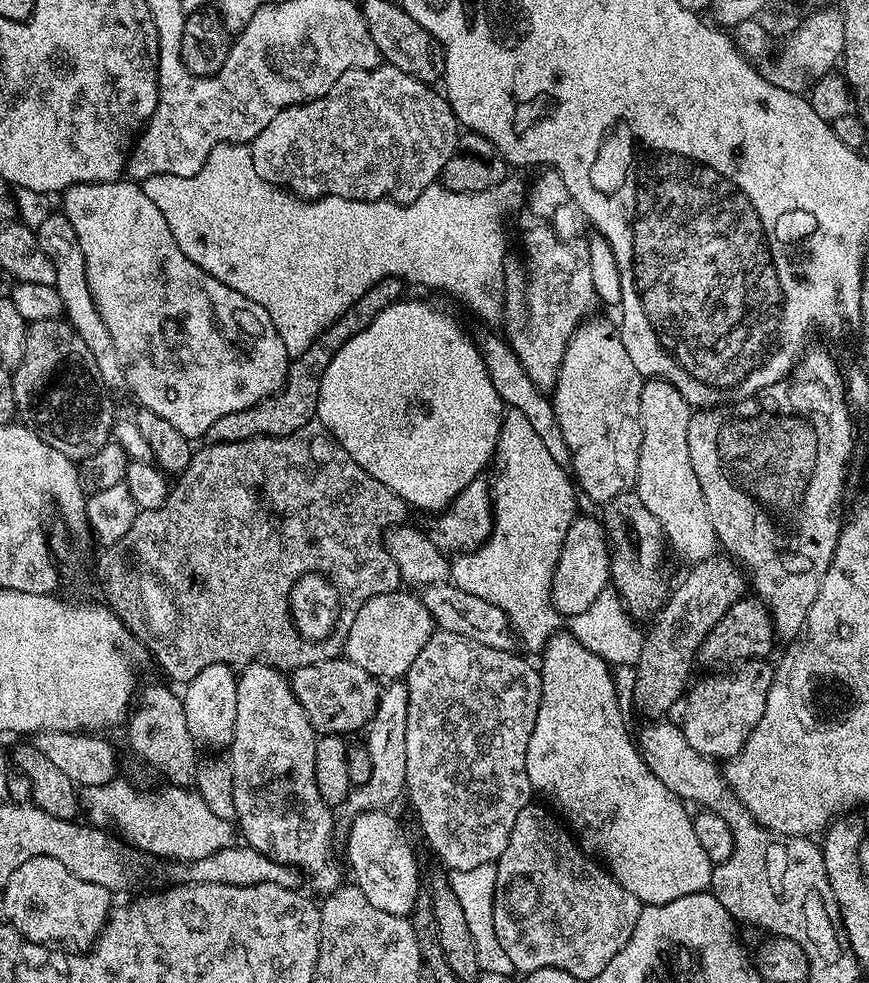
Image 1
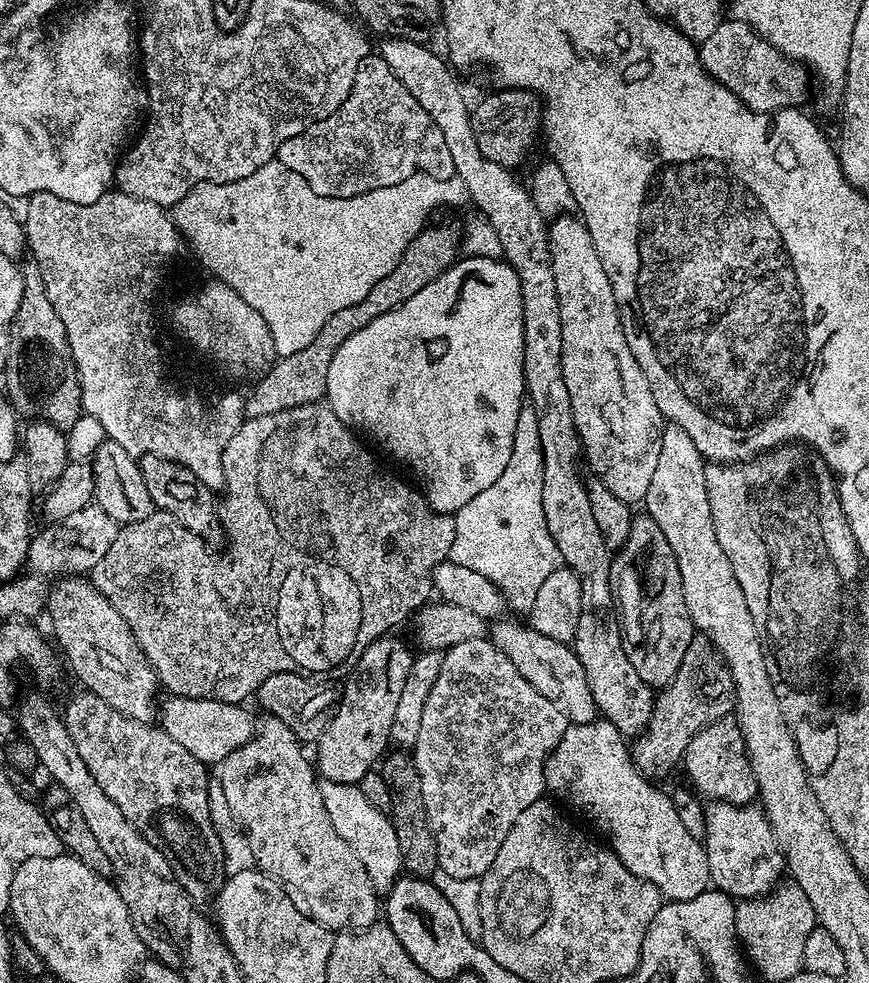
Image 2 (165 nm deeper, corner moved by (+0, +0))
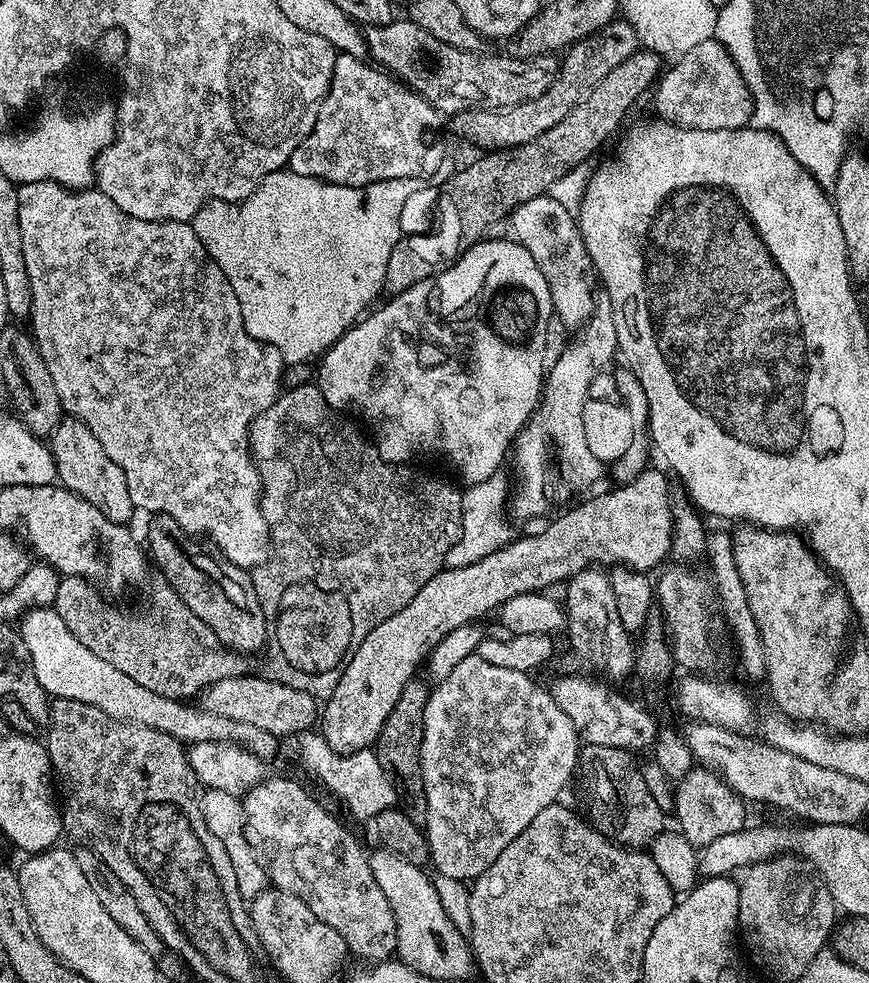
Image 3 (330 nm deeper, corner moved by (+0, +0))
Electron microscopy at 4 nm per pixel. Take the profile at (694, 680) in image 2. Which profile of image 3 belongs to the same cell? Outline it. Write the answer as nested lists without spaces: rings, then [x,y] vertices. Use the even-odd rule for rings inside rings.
[[[584,744],[578,757],[578,776],[584,779],[584,792],[588,795],[586,816],[592,827],[600,831],[601,836],[607,836],[609,840],[621,846],[627,846],[633,850],[644,850],[661,832],[665,831],[666,814],[658,806],[658,802],[654,801],[650,790],[646,788],[642,769],[639,763],[636,764],[633,756],[635,755],[631,751],[623,750],[620,747]]]

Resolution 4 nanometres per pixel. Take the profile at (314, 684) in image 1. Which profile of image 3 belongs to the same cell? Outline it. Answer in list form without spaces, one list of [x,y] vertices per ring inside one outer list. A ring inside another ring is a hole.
[[[231,676],[214,682],[202,693],[202,706],[214,714],[222,714],[224,718],[238,722],[250,722],[250,726],[258,726],[258,730],[266,730],[277,738],[295,737],[307,732],[317,723],[318,700],[306,690],[298,690],[294,686],[282,683],[281,680],[264,676]]]

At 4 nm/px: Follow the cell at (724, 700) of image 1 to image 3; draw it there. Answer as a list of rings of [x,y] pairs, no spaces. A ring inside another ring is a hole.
[[[693,766],[685,774],[683,780],[675,787],[676,807],[674,817],[678,823],[678,831],[695,844],[697,849],[705,848],[714,838],[722,838],[722,834],[734,834],[746,827],[744,820],[745,801],[711,768]]]

